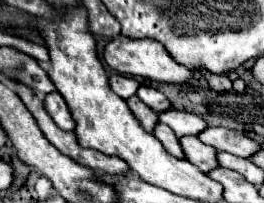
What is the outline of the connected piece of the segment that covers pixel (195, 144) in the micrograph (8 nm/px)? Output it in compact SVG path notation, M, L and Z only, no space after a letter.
M185 136L181 138L181 146L183 146L183 152L187 156L187 160L191 164L195 164L201 172L211 172L213 168L219 166L217 162L217 150L213 146L207 146L203 144L197 136Z

